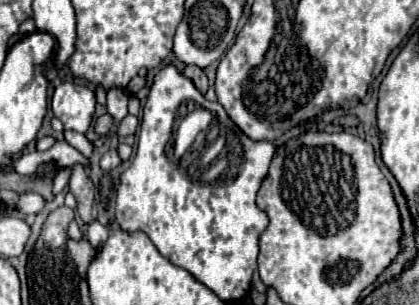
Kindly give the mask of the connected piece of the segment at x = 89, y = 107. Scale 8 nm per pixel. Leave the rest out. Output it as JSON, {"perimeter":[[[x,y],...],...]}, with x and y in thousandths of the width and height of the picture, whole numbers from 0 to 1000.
{"perimeter":[[[150,269],[131,289],[122,354],[131,387],[141,387],[155,426],[179,426],[203,439],[217,420],[217,387],[232,348],[227,302],[193,275]]]}

